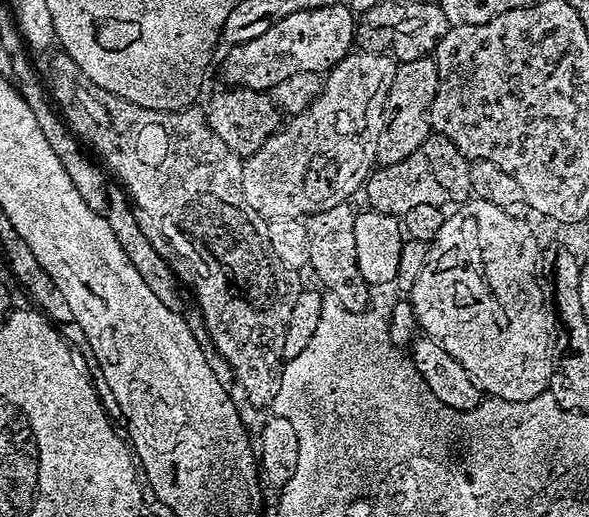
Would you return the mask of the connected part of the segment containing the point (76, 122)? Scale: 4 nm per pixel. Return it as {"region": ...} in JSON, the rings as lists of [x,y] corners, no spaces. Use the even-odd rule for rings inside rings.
{"region":[[[56,50],[48,60],[46,88],[51,103],[58,109],[64,123],[71,128],[73,136],[95,153],[111,179],[123,188],[131,203],[134,218],[138,218],[138,226],[142,226],[142,234],[150,238],[150,246],[162,254],[177,281],[185,289],[192,288],[196,304],[200,307],[200,316],[204,319],[204,328],[213,346],[220,351],[221,358],[232,367],[249,402],[256,408],[267,409],[276,396],[276,388],[280,385],[280,369],[285,363],[285,321],[282,319],[282,308],[280,312],[276,305],[273,261],[261,237],[260,240],[256,237],[253,217],[240,189],[243,168],[241,157],[232,152],[230,146],[218,138],[218,134],[214,134],[207,115],[201,109],[199,112],[196,106],[189,106],[177,108],[174,112],[163,112],[157,108],[138,106],[95,84],[80,69],[78,62],[74,62],[74,58],[70,58],[63,50]]]}

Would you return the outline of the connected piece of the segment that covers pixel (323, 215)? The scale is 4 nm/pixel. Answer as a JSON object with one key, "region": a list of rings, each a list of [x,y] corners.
{"region":[[[345,202],[330,210],[315,212],[304,220],[308,239],[308,268],[324,283],[323,291],[329,292],[331,299],[351,312],[363,312],[369,307],[370,285],[362,278],[356,266],[356,247],[354,246],[354,208]]]}

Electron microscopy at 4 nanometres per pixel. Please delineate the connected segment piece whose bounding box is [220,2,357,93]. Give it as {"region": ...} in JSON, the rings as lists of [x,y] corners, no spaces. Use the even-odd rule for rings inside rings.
{"region":[[[347,3],[331,4],[322,8],[298,10],[298,14],[282,18],[282,22],[274,22],[274,26],[266,30],[266,34],[250,38],[250,42],[245,44],[231,45],[227,49],[228,57],[220,68],[224,75],[223,83],[267,93],[278,86],[278,82],[294,78],[294,74],[323,73],[329,66],[348,55],[353,47],[352,39],[356,36],[357,17]]]}

